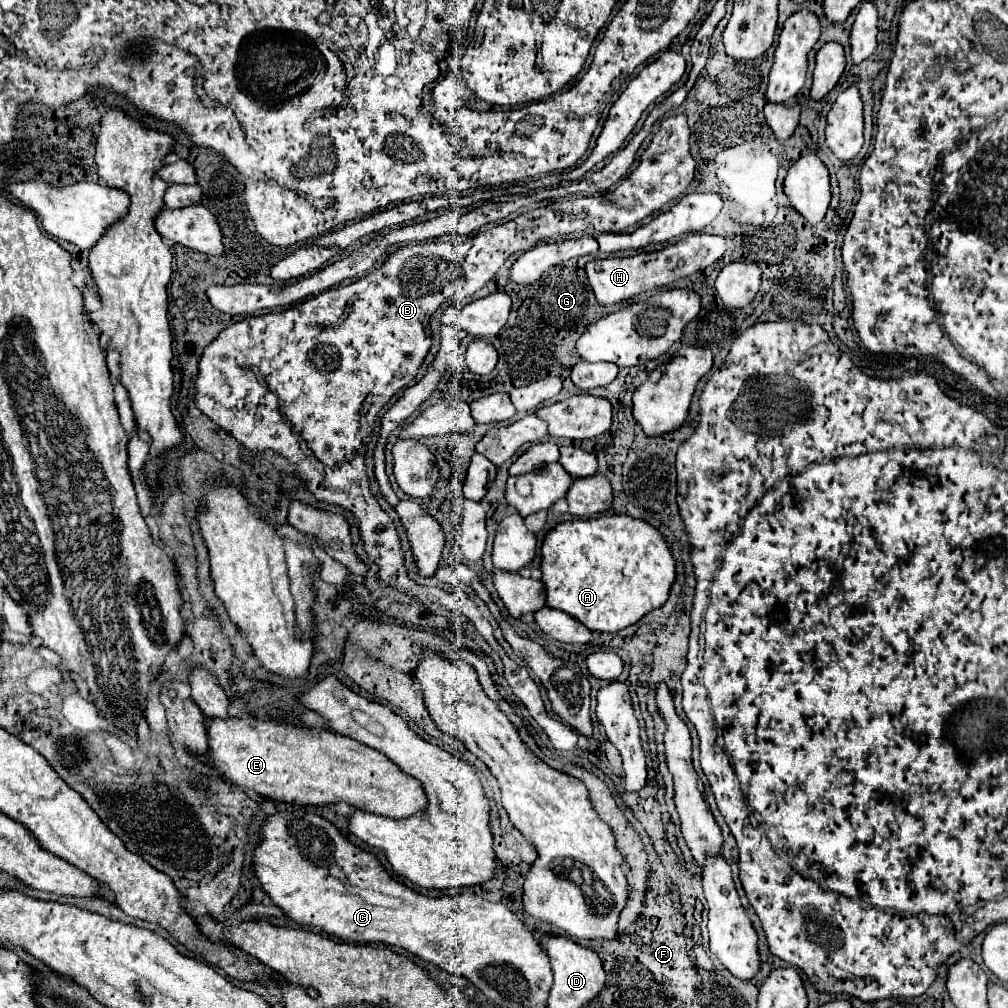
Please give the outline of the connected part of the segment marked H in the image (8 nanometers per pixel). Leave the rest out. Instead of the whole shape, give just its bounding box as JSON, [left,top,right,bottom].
[584,235,726,305]

